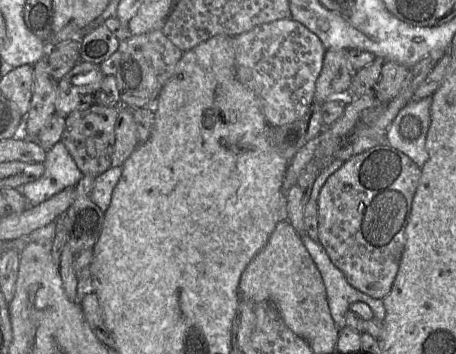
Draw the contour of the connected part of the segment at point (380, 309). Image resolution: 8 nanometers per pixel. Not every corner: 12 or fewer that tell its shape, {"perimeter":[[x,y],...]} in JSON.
{"perimeter":[[302,234],[319,270],[338,328],[354,302],[366,303],[384,321],[382,299],[351,286],[323,246]]}

